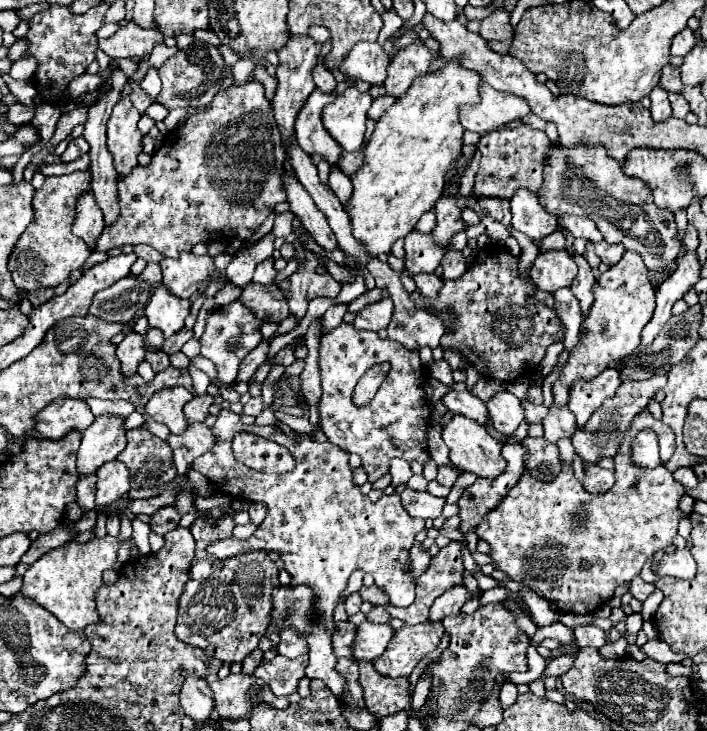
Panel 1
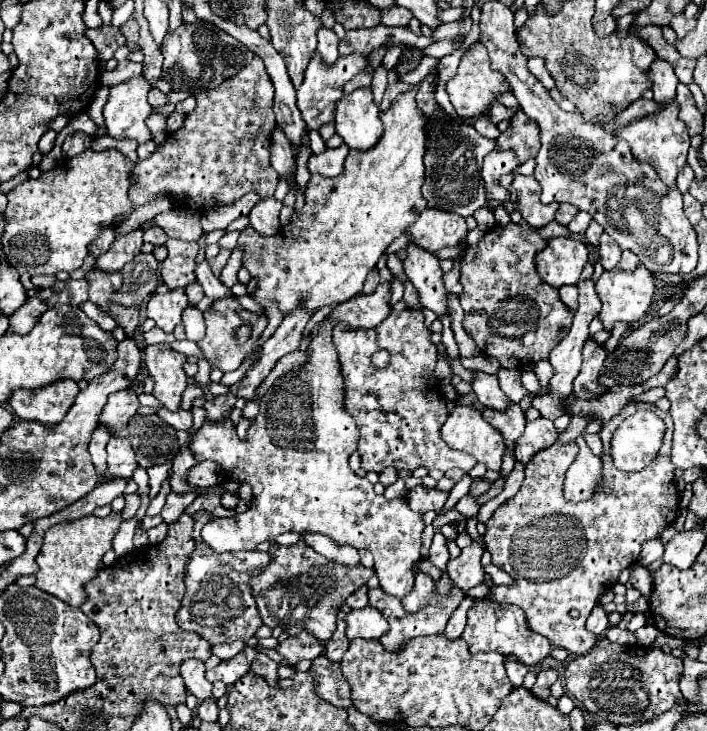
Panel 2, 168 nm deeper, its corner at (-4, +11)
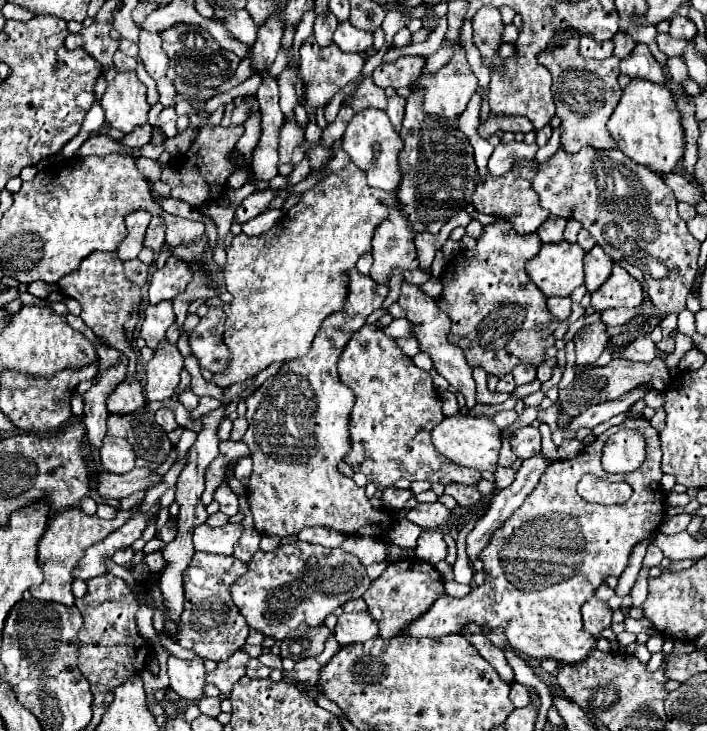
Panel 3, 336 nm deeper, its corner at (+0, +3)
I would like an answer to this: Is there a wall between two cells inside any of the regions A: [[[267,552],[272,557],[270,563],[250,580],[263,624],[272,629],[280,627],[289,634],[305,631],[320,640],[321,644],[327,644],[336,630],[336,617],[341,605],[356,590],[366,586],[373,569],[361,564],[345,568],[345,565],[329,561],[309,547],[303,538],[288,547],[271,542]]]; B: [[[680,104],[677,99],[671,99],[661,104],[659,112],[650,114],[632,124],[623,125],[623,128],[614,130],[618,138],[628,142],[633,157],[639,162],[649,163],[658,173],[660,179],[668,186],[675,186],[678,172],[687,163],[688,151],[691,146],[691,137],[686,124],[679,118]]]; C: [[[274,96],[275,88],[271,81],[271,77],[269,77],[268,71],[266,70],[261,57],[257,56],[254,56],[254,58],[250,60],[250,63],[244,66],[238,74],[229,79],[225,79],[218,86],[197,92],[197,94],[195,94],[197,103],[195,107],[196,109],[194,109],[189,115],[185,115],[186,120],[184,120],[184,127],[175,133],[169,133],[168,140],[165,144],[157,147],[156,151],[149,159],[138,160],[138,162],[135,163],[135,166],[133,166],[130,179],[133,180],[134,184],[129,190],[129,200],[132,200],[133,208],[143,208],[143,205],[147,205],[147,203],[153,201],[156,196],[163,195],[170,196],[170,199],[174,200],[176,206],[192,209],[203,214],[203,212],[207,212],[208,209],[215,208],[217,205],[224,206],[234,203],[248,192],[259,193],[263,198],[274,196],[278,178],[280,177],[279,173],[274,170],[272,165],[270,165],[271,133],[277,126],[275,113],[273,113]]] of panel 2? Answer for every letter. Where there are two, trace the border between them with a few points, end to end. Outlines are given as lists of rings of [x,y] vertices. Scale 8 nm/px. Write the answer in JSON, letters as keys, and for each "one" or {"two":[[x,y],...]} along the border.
{"A":"one","B":"one","C":"one"}

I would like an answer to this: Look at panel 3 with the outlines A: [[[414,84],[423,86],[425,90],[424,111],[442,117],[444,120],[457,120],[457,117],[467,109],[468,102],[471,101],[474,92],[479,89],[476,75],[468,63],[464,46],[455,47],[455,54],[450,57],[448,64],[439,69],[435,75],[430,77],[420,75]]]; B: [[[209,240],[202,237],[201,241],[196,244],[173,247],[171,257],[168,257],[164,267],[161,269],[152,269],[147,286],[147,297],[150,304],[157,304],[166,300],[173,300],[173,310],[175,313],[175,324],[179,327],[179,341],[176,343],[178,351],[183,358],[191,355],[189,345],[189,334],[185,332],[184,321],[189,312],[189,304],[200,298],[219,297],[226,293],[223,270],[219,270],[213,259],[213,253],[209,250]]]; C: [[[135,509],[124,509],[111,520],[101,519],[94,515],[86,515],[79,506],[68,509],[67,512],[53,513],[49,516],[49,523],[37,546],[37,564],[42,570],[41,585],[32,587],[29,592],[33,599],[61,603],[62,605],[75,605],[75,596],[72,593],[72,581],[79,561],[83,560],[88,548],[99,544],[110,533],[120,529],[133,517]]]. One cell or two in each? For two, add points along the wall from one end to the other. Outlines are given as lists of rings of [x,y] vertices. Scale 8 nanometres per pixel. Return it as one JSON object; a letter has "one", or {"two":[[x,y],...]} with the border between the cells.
{"A":"one","B":{"two":[[172,254],[184,258],[189,263],[192,272],[192,278],[185,289],[172,299]]},"C":"one"}

